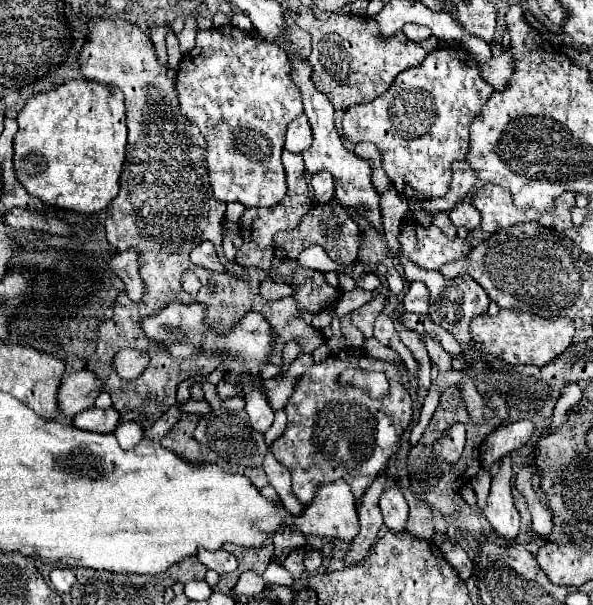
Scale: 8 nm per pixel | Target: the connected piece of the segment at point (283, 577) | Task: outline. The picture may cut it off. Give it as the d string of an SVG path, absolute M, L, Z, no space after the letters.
M271 563L269 567L267 567L267 571L263 573L263 579L265 581L269 581L269 583L275 583L275 585L291 585L291 575L279 565L279 563Z

